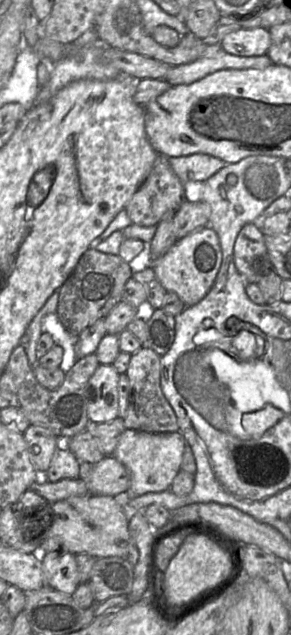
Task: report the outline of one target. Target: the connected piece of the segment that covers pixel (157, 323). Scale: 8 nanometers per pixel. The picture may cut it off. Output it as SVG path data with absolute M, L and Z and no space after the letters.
M150 309L150 311L150 318L146 321L147 341L142 347L150 348L159 356L163 356L175 339L175 317L162 309Z

